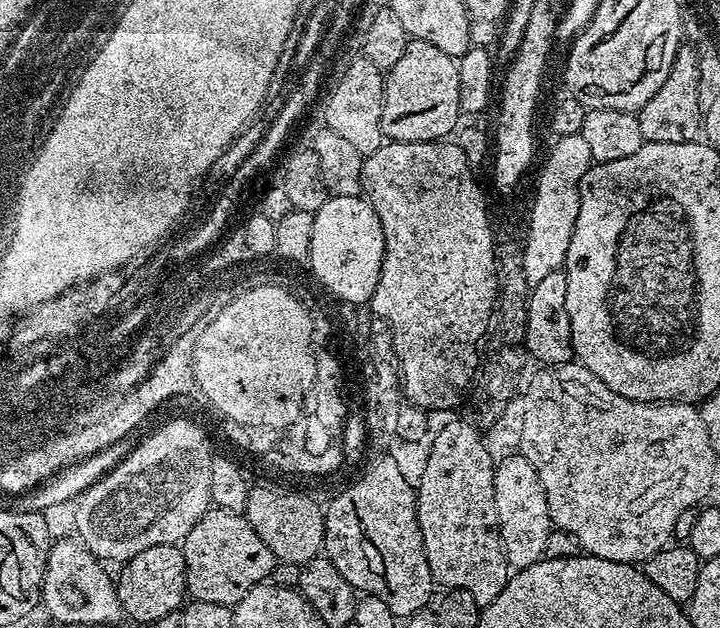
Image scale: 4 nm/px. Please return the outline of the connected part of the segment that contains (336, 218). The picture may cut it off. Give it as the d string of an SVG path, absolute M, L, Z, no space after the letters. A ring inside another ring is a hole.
M329 195L322 207L314 213L314 238L310 238L307 263L312 264L311 275L318 280L324 276L338 298L363 300L368 304L378 286L384 261L384 235L378 214L368 205L363 195Z

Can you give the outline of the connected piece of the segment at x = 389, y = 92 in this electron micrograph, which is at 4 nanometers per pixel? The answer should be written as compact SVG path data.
M409 39L406 54L398 58L393 68L387 69L384 77L382 130L385 137L392 142L426 142L451 137L462 119L459 70L459 63L442 54L438 46Z

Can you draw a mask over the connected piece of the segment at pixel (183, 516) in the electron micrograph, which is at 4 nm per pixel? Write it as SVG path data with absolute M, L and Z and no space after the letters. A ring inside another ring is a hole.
M186 423L171 424L160 435L144 436L140 442L116 468L85 490L88 500L80 504L80 525L76 536L79 543L101 562L123 562L134 558L134 554L142 554L142 550L150 546L180 544L210 507L207 503L210 489L208 448L200 431Z

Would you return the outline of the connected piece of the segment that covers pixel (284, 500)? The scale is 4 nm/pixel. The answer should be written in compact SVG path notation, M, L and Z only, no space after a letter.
M265 491L251 493L250 499L251 503L245 504L243 515L279 563L302 566L314 558L312 552L320 543L320 516L308 500Z

